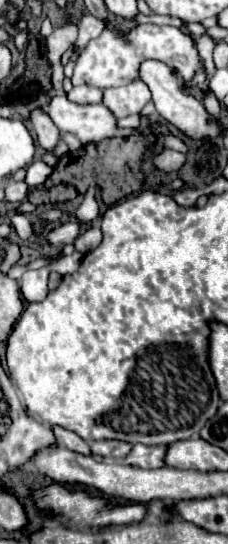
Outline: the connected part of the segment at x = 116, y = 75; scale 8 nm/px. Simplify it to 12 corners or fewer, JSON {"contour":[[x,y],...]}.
{"contour":[[140,24],[128,38],[104,30],[78,54],[72,84],[126,86],[146,58],[192,80],[194,40]]}

